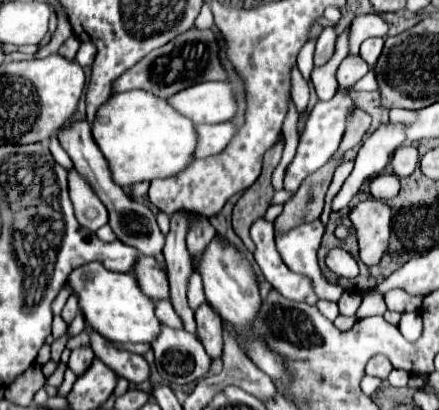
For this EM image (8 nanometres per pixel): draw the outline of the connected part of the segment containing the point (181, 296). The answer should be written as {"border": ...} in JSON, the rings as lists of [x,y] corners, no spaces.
{"border":[[[186,210],[174,212],[170,216],[170,232],[166,234],[164,258],[166,258],[166,266],[168,266],[172,306],[174,306],[176,314],[180,316],[180,320],[184,324],[184,330],[188,330],[190,334],[194,334],[198,338],[194,312],[190,310],[188,300],[186,300],[188,282],[190,282],[190,274],[192,274],[190,254],[186,250],[186,232],[188,232],[186,216],[188,216]]]}

